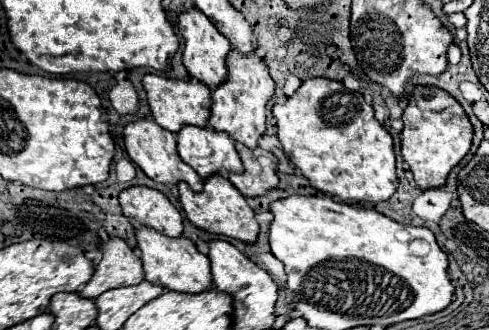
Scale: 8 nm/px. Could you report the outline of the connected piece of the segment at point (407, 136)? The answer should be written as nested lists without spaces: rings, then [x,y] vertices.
[[[415,87],[407,97],[407,107],[401,119],[405,123],[401,131],[401,153],[417,187],[445,187],[447,175],[469,153],[471,147],[473,125],[467,113],[449,93],[437,87]]]

